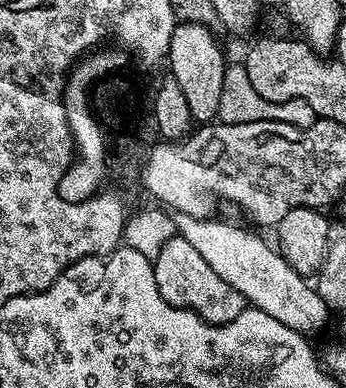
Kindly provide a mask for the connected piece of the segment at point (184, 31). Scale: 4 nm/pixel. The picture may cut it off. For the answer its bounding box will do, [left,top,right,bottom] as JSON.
[169,22,228,124]

